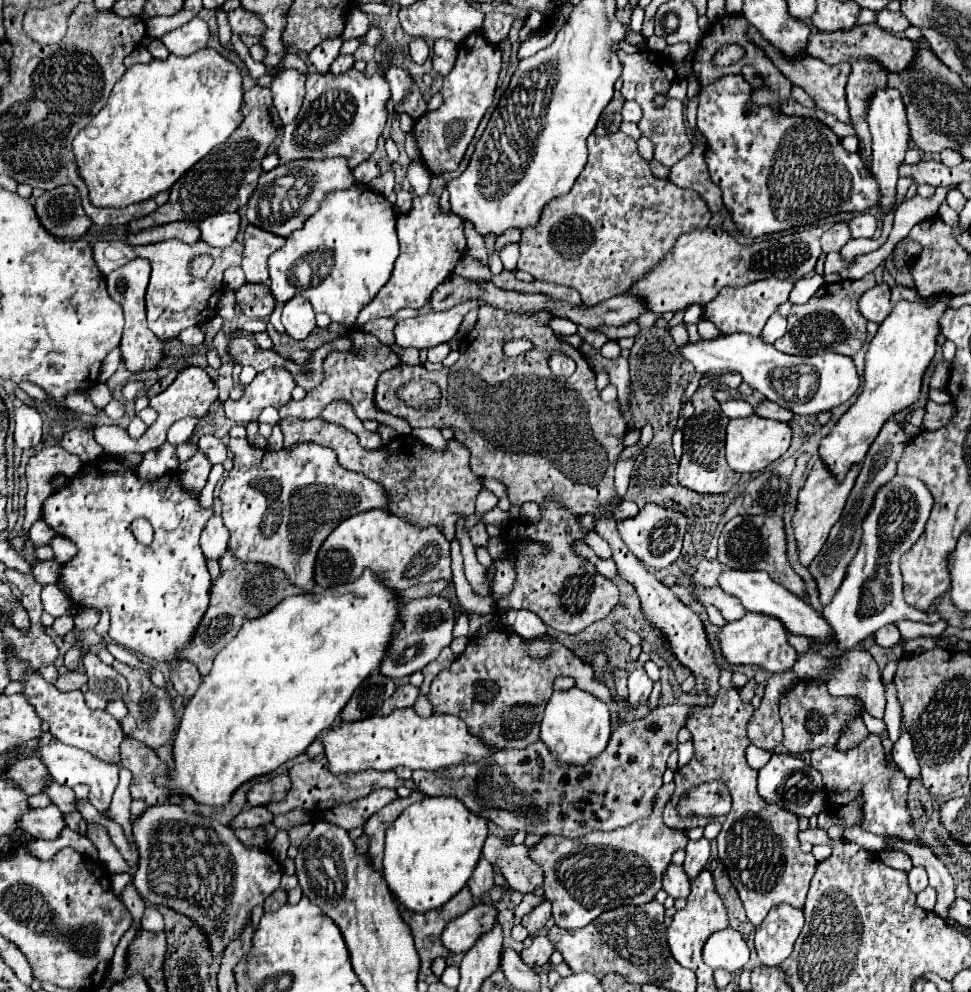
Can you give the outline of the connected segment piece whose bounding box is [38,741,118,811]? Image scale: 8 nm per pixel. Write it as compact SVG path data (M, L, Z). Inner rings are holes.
M52 741L50 745L44 745L38 749L38 757L42 759L42 763L46 765L46 769L50 771L50 775L62 783L62 785L78 785L78 783L86 783L90 787L90 803L98 809L98 811L106 811L110 807L110 799L112 793L118 785L118 765L114 763L104 763L102 759L96 759L94 755L80 751L76 747L68 747L60 741Z

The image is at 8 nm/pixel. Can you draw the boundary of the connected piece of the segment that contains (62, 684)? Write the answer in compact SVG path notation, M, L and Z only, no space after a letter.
M70 671L64 675L58 675L54 687L60 691L72 691L72 689L80 689L86 683L86 675L82 671Z

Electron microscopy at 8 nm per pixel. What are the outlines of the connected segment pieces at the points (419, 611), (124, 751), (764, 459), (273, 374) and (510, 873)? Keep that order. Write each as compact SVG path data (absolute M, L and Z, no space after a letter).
M424 597L418 601L408 601L400 607L400 621L404 627L400 635L392 639L392 647L388 647L388 659L380 663L380 673L386 677L406 677L414 671L424 669L430 661L438 657L438 653L450 645L452 627L456 623L454 607L444 597Z
M124 737L120 755L120 765L134 776L130 785L132 799L142 799L148 807L168 803L168 791L154 783L154 777L168 773L166 763L156 755L156 751L144 747L144 743L136 743L136 739Z
M758 415L730 419L726 427L726 459L732 471L738 473L754 473L768 467L772 461L776 461L780 455L784 455L790 447L792 429L788 423L764 419Z
M286 369L262 371L250 385L246 385L242 399L228 399L222 405L224 415L238 425L246 425L256 419L264 407L280 409L282 405L286 405L292 399L290 393L294 387L294 379Z
M490 833L484 843L484 849L486 859L492 863L494 871L498 871L506 879L510 889L528 895L542 885L542 871L528 857L528 847L504 845L500 837Z

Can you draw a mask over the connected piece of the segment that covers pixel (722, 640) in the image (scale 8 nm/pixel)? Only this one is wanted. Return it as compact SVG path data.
M746 613L740 621L726 623L720 627L716 639L720 645L722 657L732 665L758 665L762 669L768 669L770 673L784 673L792 669L792 665L798 659L798 653L794 647L786 643L788 633L784 631L784 625L778 619L772 619L768 615L760 613Z

